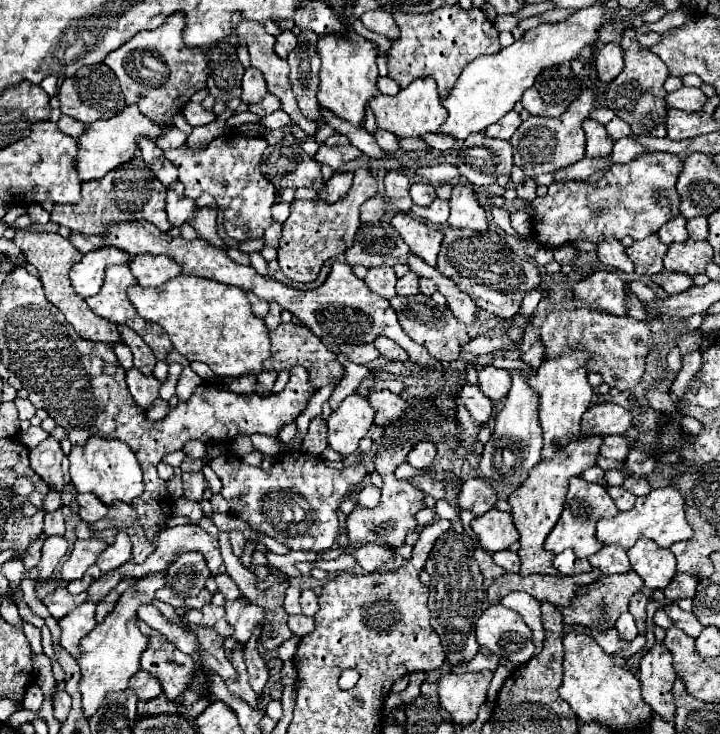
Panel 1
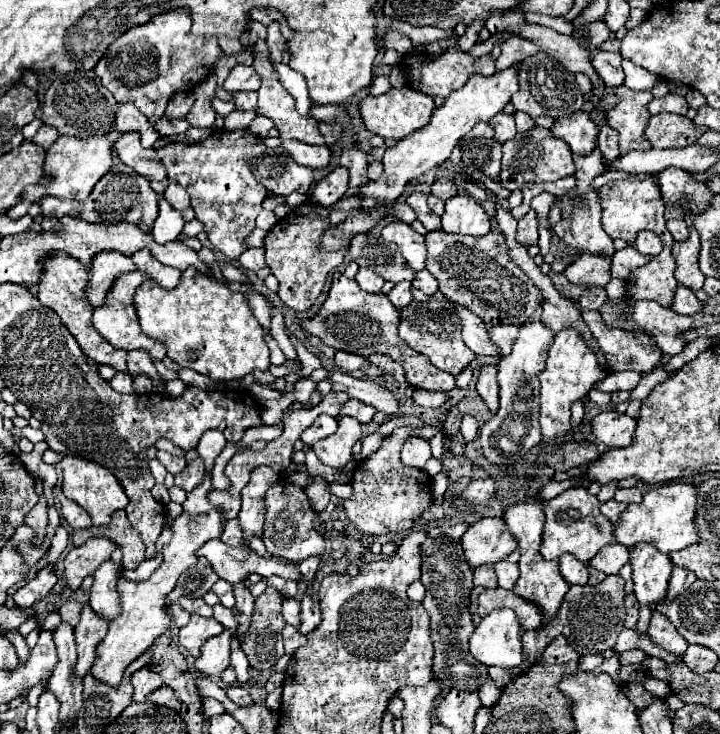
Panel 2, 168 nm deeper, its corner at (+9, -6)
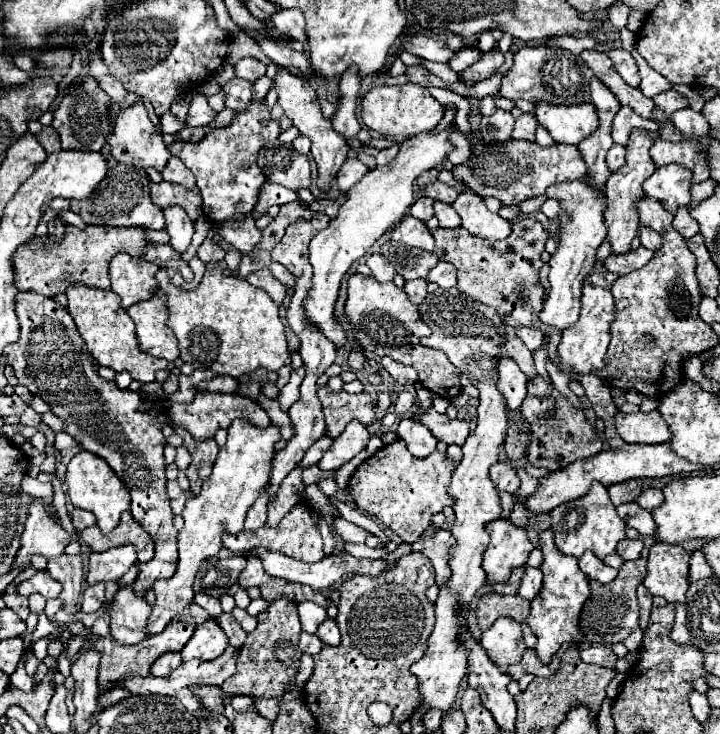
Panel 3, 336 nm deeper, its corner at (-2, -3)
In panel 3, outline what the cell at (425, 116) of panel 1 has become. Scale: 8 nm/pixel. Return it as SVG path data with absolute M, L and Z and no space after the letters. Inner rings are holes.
M405 83L405 85L393 85L393 87L373 87L363 99L361 99L361 119L363 123L371 129L377 131L379 135L419 135L425 131L431 131L437 127L437 123L441 121L445 109L441 103L437 103L429 89L413 85L413 83Z

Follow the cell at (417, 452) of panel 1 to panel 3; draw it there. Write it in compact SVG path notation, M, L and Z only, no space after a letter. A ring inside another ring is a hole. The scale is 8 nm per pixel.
M401 419L399 427L397 427L397 435L399 439L403 439L407 443L407 449L415 455L415 457L427 457L435 451L435 445L437 445L437 439L431 435L431 431L421 425L419 421L415 419Z

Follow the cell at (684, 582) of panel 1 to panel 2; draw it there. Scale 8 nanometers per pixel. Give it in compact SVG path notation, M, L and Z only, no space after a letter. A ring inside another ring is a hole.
M674 566L674 570L672 570L672 578L670 578L670 584L668 584L666 602L670 602L672 598L676 598L676 596L682 594L684 590L688 590L688 588L692 586L694 580L696 580L696 576L694 576L690 570L684 570L684 568Z

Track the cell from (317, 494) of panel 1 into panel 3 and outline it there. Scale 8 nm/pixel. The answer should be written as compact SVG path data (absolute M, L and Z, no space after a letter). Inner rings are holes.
M305 503L295 505L275 527L265 525L263 529L253 532L243 529L239 533L235 533L235 535L223 533L223 546L234 552L244 552L254 547L263 547L263 549L269 549L269 551L283 553L287 557L295 557L295 559L305 561L305 563L315 563L315 561L321 561L325 557L323 539L321 539L321 535L317 531L315 523L311 521L311 507L307 507Z

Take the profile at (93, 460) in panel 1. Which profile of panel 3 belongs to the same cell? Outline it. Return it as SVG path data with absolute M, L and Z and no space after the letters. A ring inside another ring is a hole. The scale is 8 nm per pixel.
M81 451L69 461L65 483L67 483L67 495L69 495L71 503L75 507L81 507L81 509L87 509L87 511L95 513L97 527L103 533L113 531L119 525L121 513L129 511L129 503L131 503L129 491L119 481L119 477L111 471L111 467L101 457L89 453L89 451Z

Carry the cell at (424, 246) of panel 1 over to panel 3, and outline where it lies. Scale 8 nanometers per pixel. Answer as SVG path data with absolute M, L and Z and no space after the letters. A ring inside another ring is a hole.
M405 215L399 225L395 225L395 229L391 231L391 239L393 241L401 241L409 247L419 247L425 251L433 251L435 249L435 241L427 229L427 225L419 219L415 219L413 215Z

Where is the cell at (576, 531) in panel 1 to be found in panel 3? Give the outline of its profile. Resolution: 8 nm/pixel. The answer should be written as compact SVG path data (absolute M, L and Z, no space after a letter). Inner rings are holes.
M593 483L587 495L581 499L559 505L551 511L551 529L555 533L555 545L561 553L571 557L581 557L585 551L593 551L599 559L613 555L617 551L617 543L625 537L625 523L619 519L615 505L609 499L607 487L601 483Z

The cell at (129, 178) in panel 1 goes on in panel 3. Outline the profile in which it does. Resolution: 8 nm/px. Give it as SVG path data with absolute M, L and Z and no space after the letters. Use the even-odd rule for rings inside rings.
M113 165L107 175L91 193L91 199L71 201L75 213L79 213L89 225L111 225L111 227L143 227L143 229L163 229L165 219L157 205L149 197L149 177L143 169L131 165Z

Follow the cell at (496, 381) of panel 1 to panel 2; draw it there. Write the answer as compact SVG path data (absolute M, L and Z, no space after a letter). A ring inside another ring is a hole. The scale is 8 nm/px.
M482 366L476 382L476 392L486 402L490 412L498 410L498 382L496 382L496 366Z

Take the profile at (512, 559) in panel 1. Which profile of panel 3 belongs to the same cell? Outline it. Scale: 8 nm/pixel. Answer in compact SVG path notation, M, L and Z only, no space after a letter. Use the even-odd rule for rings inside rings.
M525 567L525 575L523 575L523 581L521 581L521 587L519 587L519 595L523 599L535 599L535 595L539 595L543 587L543 575L539 569L535 567Z

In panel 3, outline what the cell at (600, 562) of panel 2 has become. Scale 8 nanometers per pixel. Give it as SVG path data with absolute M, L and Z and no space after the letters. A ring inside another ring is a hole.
M623 539L617 545L617 553L623 559L637 559L641 555L641 549L643 549L643 541L641 539Z

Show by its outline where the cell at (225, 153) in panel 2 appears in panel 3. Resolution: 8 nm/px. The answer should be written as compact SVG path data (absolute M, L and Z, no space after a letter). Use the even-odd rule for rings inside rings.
M259 77L253 83L251 107L247 107L247 111L237 111L229 127L213 129L197 143L173 141L171 145L167 145L171 155L179 157L193 171L197 187L201 189L203 195L203 213L209 221L221 223L229 217L253 213L253 207L257 203L257 193L261 185L267 181L257 165L259 149L265 143L275 141L281 133L279 121L273 121L269 107L263 105L271 85L273 81L269 77Z

